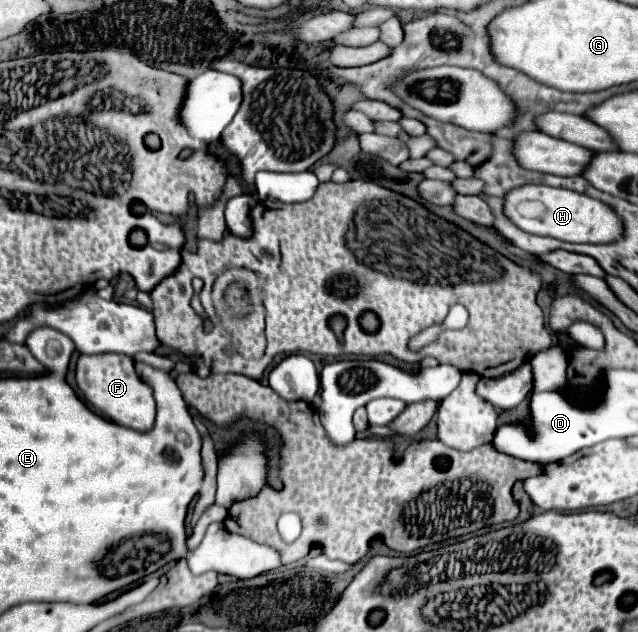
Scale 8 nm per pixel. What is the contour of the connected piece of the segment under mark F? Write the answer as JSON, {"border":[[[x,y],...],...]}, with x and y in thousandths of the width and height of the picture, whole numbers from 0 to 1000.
{"border":[[[168,557],[158,563],[127,560],[121,570],[118,598],[133,633],[154,655],[190,674],[227,684],[237,680],[243,668],[240,614],[215,595],[208,576],[212,576],[208,566],[199,560],[180,560],[180,557]]]}

